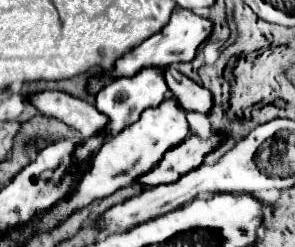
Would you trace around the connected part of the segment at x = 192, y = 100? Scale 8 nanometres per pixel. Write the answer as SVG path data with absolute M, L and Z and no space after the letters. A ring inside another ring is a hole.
M164 66L164 80L172 90L172 96L184 110L198 110L204 114L210 110L212 94L184 74L180 74L174 66Z

